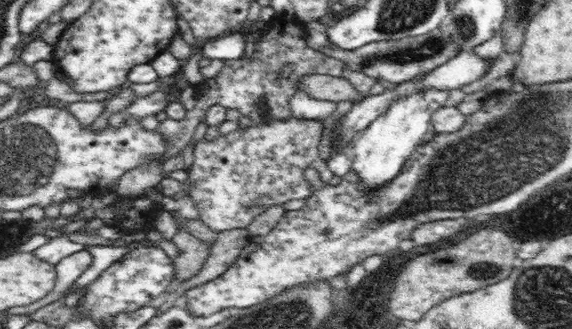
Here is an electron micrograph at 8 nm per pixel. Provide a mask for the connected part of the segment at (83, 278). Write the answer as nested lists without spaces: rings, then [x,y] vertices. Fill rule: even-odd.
[[[144,241],[133,242],[128,245],[123,244],[123,246],[90,246],[84,248],[93,255],[93,263],[78,277],[78,280],[69,288],[69,291],[65,295],[67,296],[78,289],[86,288],[106,271],[108,267],[111,267],[116,261],[119,261],[125,253],[144,244],[153,245],[153,242]]]

